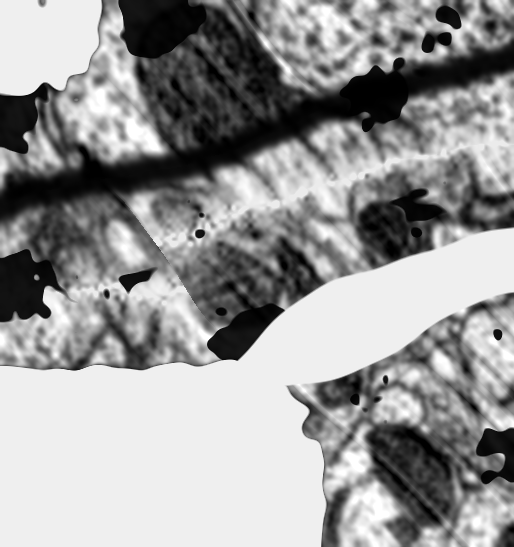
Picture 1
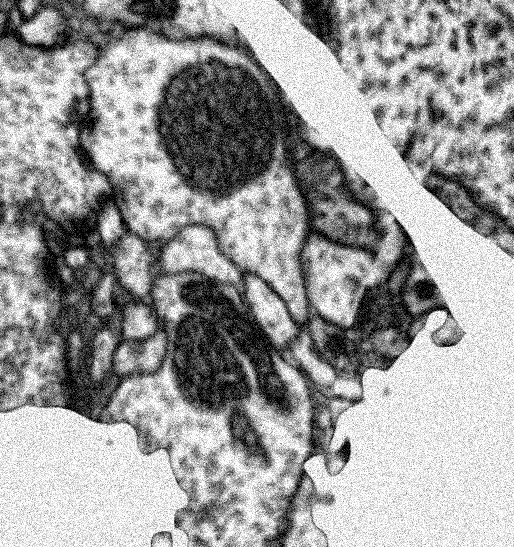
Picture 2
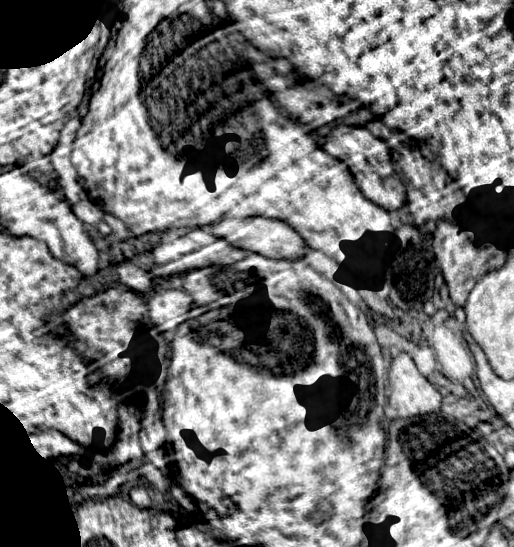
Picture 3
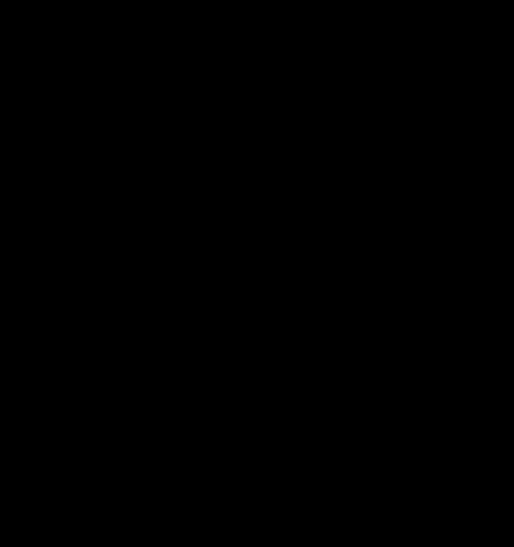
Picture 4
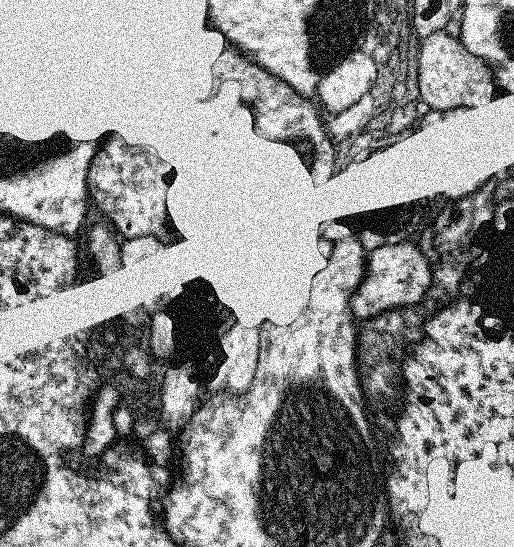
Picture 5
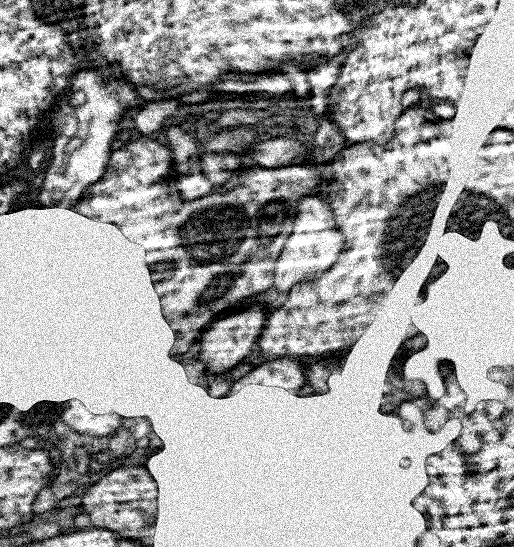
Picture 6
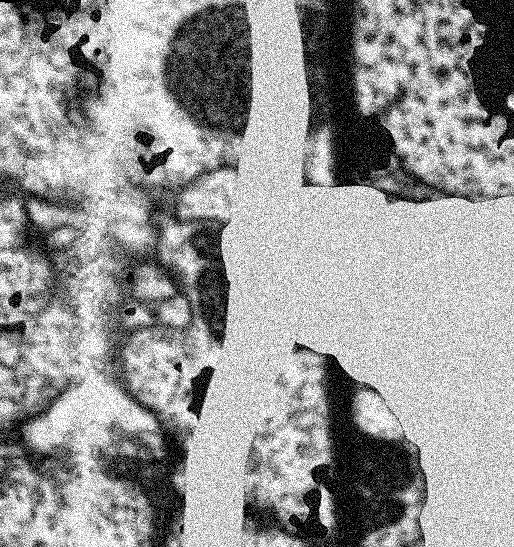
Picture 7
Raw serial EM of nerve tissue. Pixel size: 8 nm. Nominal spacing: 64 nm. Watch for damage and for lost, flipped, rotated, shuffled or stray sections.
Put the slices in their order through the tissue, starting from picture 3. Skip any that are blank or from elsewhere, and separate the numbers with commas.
3, 1, 5, 2, 7, 6

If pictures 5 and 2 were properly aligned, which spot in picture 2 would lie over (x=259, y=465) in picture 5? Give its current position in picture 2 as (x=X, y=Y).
(x=177, y=175)

